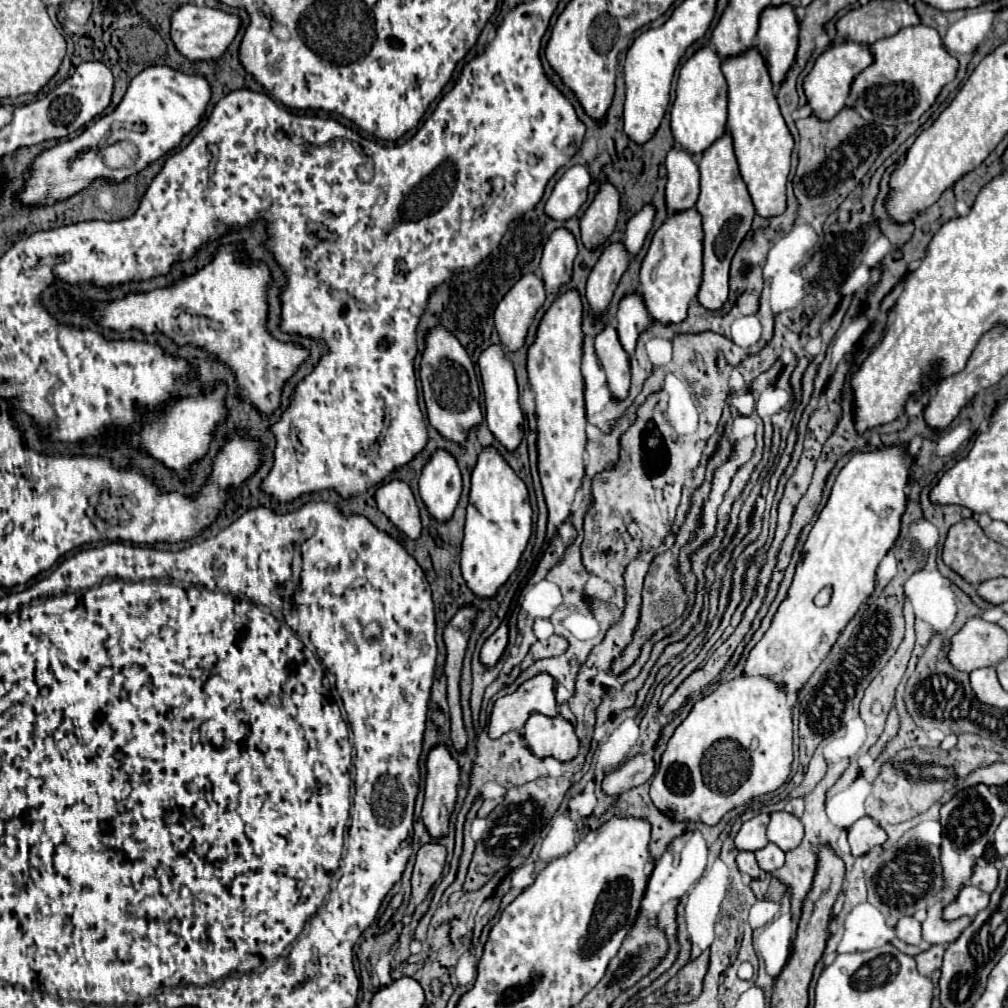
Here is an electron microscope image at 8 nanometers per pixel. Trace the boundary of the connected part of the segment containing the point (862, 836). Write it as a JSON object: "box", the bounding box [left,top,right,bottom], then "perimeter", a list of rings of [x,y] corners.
{"box":[847,817,887,855],"perimeter":[[[861,817],[857,819],[849,829],[847,829],[851,853],[863,855],[875,845],[883,845],[887,841],[887,833],[871,819],[871,817]]]}

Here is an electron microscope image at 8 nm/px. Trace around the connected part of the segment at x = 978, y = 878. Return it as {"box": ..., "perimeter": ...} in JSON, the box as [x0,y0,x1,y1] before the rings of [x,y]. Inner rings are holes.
{"box":[969,861,997,893],"perimeter":[[[977,861],[969,881],[971,881],[971,885],[991,893],[997,887],[997,867],[987,863],[987,861]]]}

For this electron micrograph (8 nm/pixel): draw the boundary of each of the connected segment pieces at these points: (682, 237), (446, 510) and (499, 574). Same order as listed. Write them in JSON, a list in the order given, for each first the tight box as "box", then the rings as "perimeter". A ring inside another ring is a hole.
[{"box":[641,207,703,323],"perimeter":[[[691,207],[669,213],[655,231],[649,251],[641,263],[641,295],[649,315],[661,323],[677,323],[687,317],[687,307],[701,285],[703,261],[703,221],[701,213]]]},{"box":[419,449,461,521],"perimeter":[[[437,449],[425,463],[419,477],[419,495],[435,519],[447,521],[453,515],[461,495],[461,471],[449,451]]]},{"box":[461,445,533,597],"perimeter":[[[493,445],[483,447],[471,473],[465,539],[461,551],[461,571],[475,595],[493,597],[517,569],[521,553],[531,537],[531,515],[533,509],[521,477]]]}]

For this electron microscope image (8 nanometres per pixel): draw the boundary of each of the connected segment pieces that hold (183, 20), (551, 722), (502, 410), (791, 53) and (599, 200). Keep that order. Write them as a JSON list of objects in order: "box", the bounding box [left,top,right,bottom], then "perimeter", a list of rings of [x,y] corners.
[{"box":[171,5,241,61],"perimeter":[[[183,5],[177,9],[177,13],[173,13],[171,39],[175,41],[175,47],[191,61],[217,59],[231,45],[231,41],[239,33],[239,27],[241,27],[241,19],[235,13],[227,13],[227,11],[211,9],[211,7]]]},{"box":[525,713,579,761],"perimeter":[[[531,713],[525,731],[525,743],[535,757],[555,757],[559,761],[569,761],[579,751],[579,741],[573,725],[563,717],[547,717],[541,713]]]},{"box":[479,343,523,449],"perimeter":[[[495,343],[487,347],[479,355],[479,371],[481,371],[481,381],[483,381],[483,393],[485,393],[485,419],[489,423],[489,429],[493,435],[509,449],[517,449],[523,437],[523,411],[519,407],[519,395],[517,395],[517,381],[515,381],[515,369],[511,359],[507,357],[507,351],[501,343]]]},{"box":[757,3,799,85],"perimeter":[[[789,3],[769,5],[761,13],[757,47],[769,67],[771,81],[779,85],[793,65],[799,45],[799,21]]]},{"box":[581,181,619,249],"perimeter":[[[601,181],[593,203],[581,217],[581,239],[585,247],[595,249],[613,233],[619,215],[619,191],[611,181]]]}]

